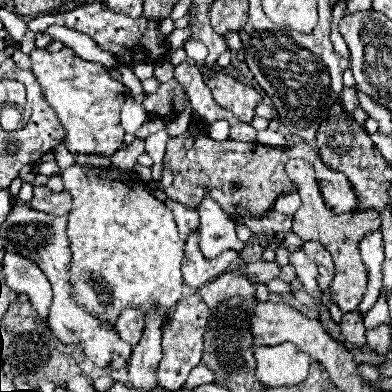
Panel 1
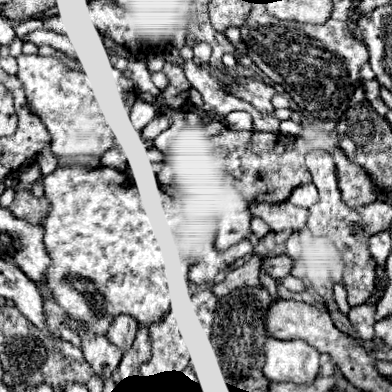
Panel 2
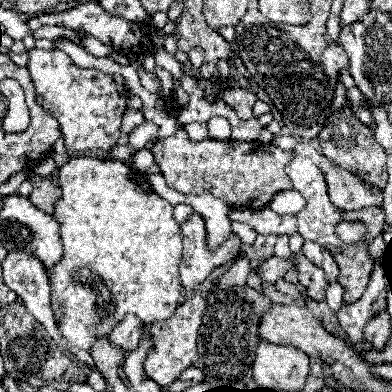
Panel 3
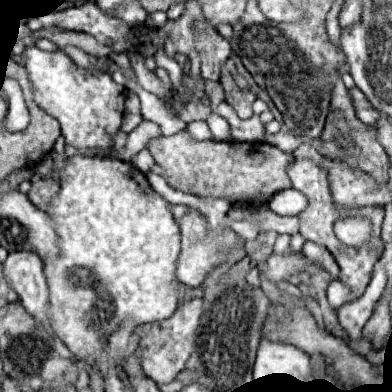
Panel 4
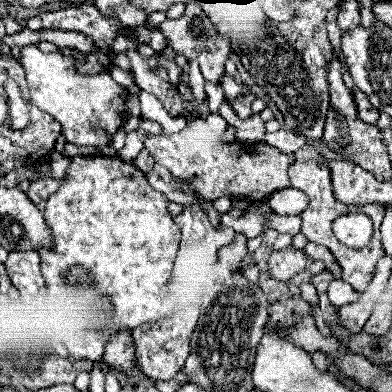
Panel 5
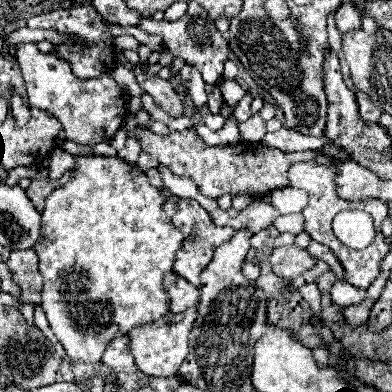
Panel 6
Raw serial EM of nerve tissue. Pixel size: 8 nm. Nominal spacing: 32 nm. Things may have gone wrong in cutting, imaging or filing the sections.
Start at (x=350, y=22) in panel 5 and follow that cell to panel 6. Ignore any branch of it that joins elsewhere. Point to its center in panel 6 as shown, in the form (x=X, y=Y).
(x=348, y=20)

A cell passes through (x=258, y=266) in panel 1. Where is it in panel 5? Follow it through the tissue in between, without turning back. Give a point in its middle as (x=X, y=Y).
(x=283, y=264)

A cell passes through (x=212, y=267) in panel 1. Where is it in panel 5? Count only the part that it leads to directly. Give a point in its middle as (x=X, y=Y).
(x=200, y=241)

